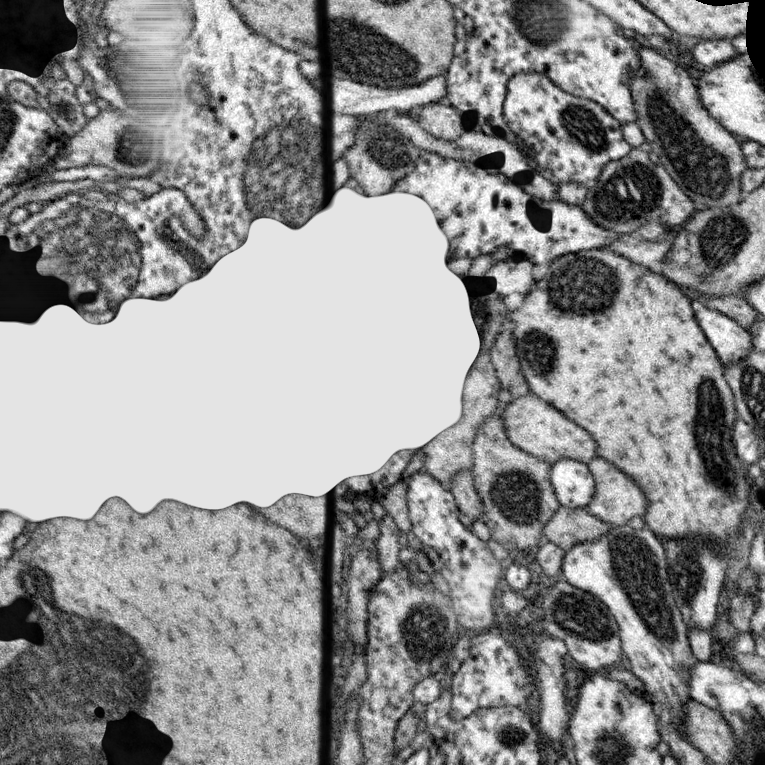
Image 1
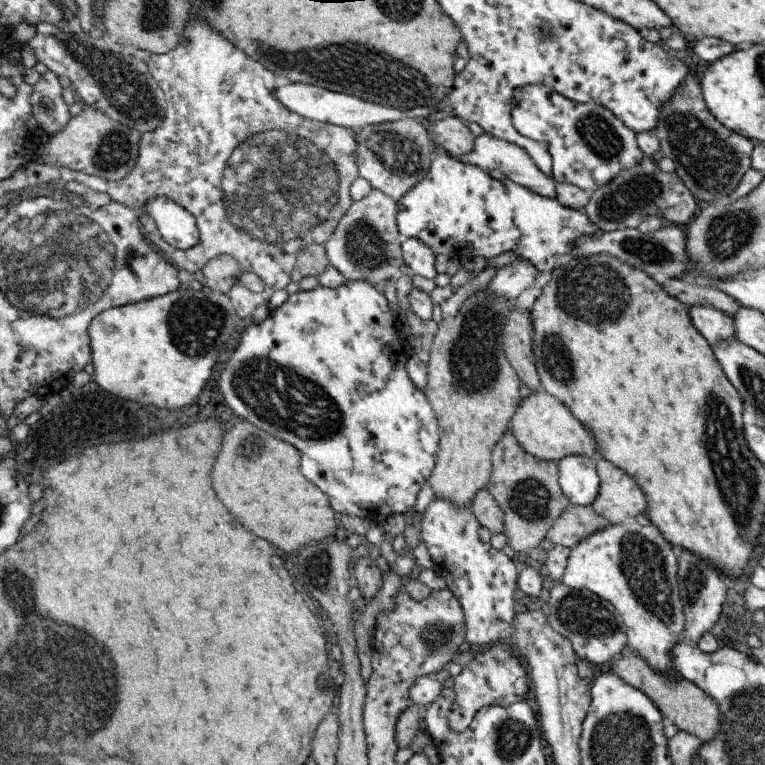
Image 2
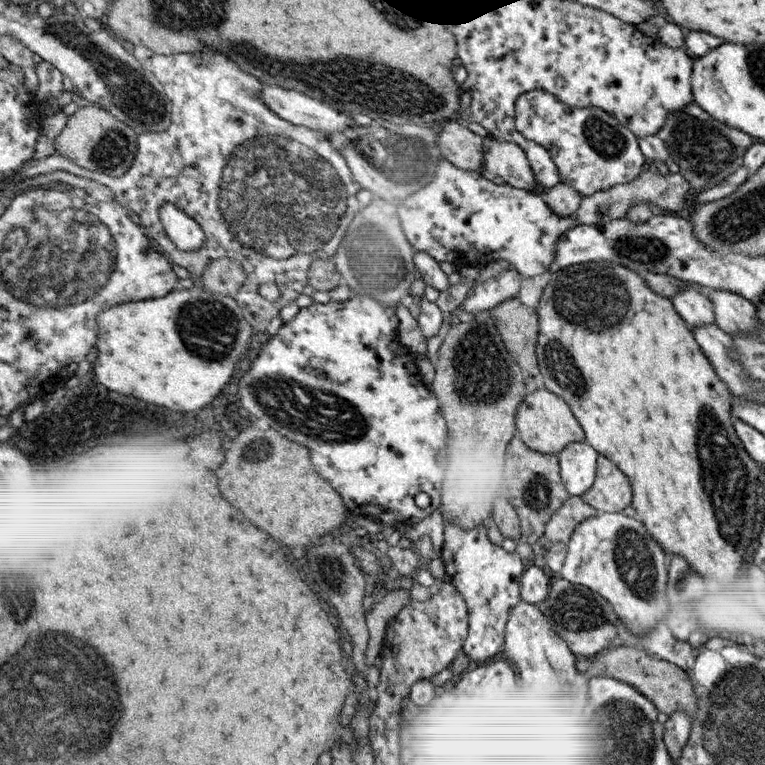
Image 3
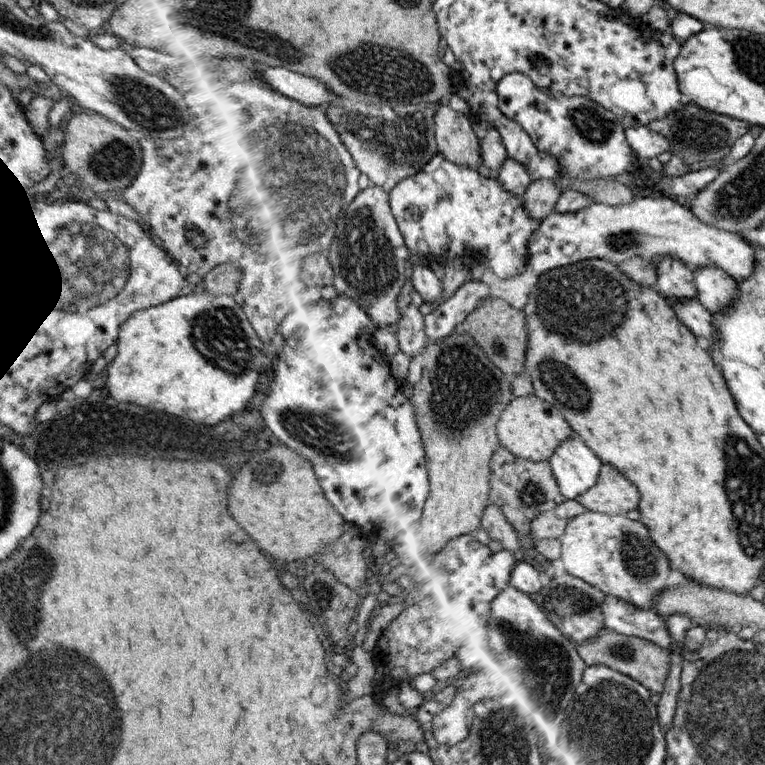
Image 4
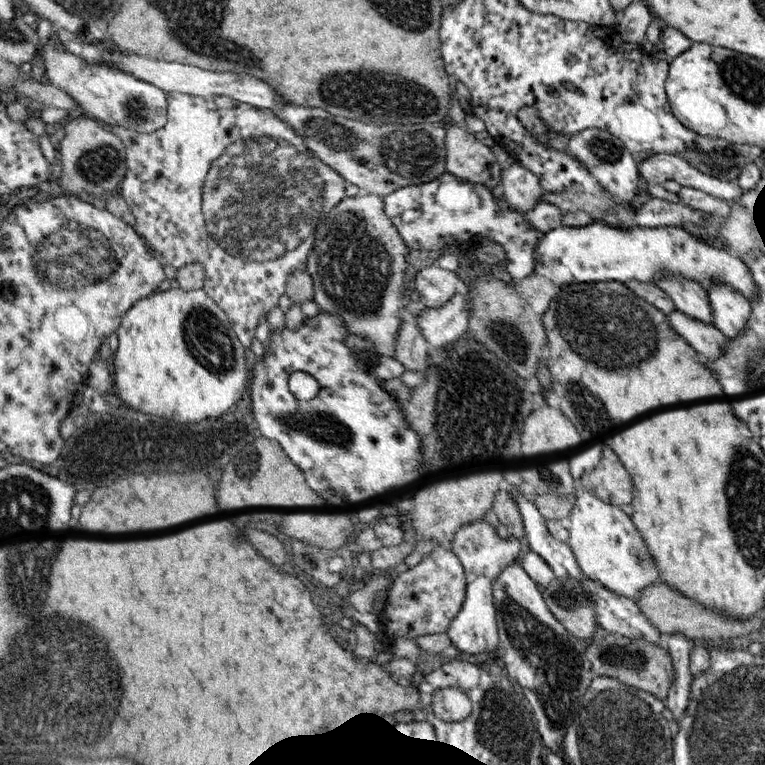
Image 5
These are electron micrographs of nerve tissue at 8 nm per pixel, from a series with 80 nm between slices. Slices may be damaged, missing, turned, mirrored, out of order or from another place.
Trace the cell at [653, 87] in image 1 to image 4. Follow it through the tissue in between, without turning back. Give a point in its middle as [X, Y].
[700, 138]

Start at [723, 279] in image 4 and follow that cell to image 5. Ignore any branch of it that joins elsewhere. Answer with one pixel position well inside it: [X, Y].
[730, 313]

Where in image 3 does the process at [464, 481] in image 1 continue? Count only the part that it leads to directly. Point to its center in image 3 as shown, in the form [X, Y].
[507, 518]

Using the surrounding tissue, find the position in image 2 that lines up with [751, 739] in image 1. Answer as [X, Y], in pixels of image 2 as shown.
[753, 726]

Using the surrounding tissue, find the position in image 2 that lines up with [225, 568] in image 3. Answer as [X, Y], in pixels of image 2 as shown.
[216, 569]

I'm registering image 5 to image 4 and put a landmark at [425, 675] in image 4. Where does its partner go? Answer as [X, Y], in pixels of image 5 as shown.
[427, 647]

